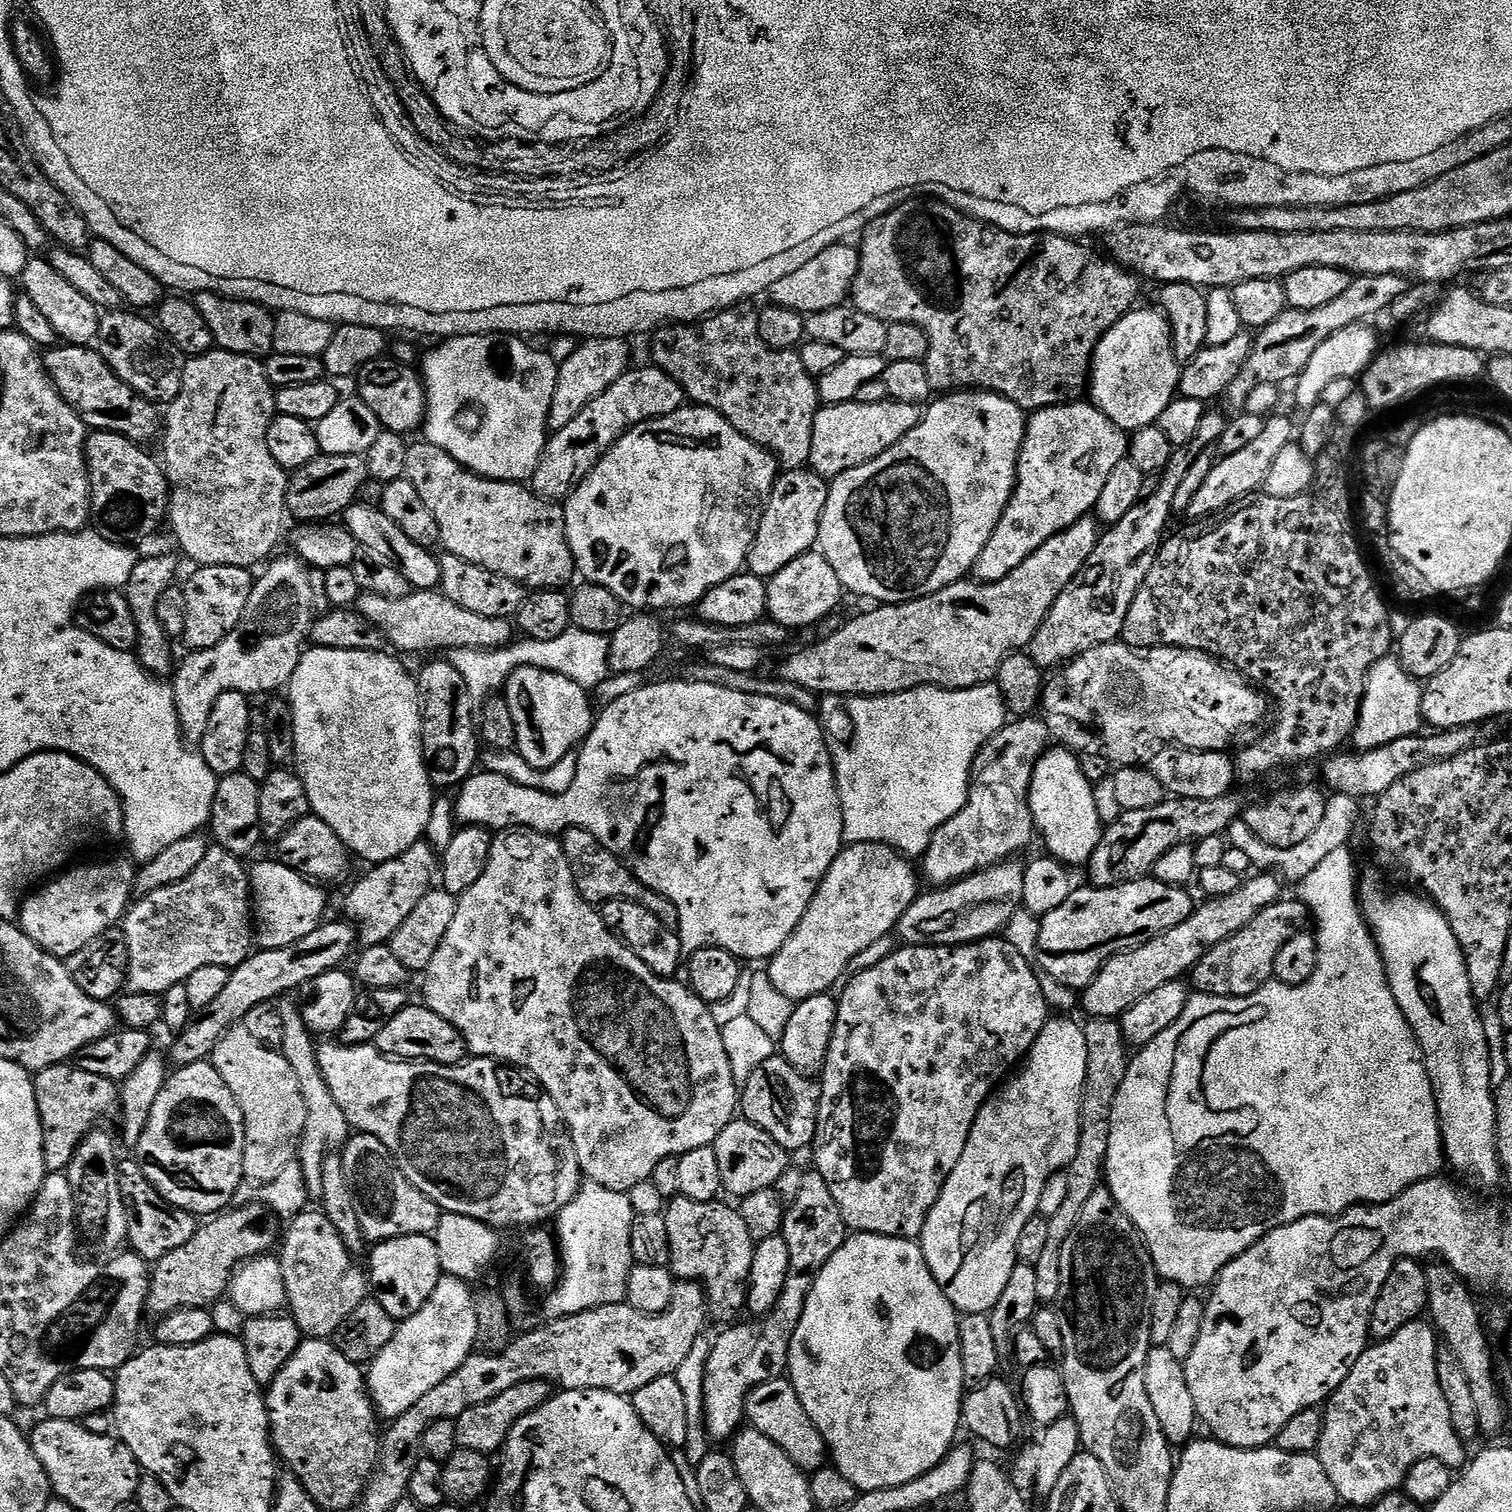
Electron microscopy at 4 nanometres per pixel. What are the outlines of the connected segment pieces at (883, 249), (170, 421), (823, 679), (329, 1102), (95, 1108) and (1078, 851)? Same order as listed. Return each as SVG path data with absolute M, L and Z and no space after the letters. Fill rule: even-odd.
M913 198L907 200L905 204L900 204L894 210L890 210L886 214L882 214L872 224L869 224L862 233L864 241L858 244L860 250L860 270L858 278L852 287L852 294L850 297L851 307L862 310L862 314L874 314L874 318L884 321L885 324L897 324L898 322L910 322L914 326L918 326L922 330L926 330L928 341L930 342L930 350L928 351L927 366L930 374L930 386L933 393L936 394L951 394L953 392L962 392L965 390L983 390L986 392L997 392L998 395L1004 396L1010 402L1017 404L1019 408L1024 409L1025 413L1031 414L1038 411L1040 408L1049 408L1050 406L1058 406L1059 404L1071 404L1079 401L1080 396L1085 395L1086 389L1090 384L1090 377L1092 374L1092 355L1096 353L1098 342L1115 326L1119 320L1126 315L1127 312L1133 311L1137 307L1138 301L1136 299L1140 296L1140 284L1142 285L1141 277L1137 276L1135 272L1120 267L1115 260L1109 258L1107 255L1095 256L1094 253L1088 252L1087 243L1081 242L1079 239L1070 236L1059 236L1053 232L1007 232L1001 228L997 228L994 224L987 224L985 220L978 220L975 216L968 216L965 212L959 212L954 206L945 204L943 200L935 198Z
M213 350L191 357L185 363L180 396L167 405L162 420L162 467L170 489L170 528L172 524L181 550L193 560L193 565L238 566L252 570L255 564L263 565L279 546L280 539L285 539L284 519L290 516L290 476L274 462L268 441L268 431L277 415L275 391L257 357Z
M1086 515L1074 526L1054 534L1054 538L1050 538L1050 542L1038 546L1038 550L1034 550L1034 554L1030 554L1030 558L1026 558L1026 562L1022 562L1022 566L1010 570L1010 574L996 584L985 584L972 578L965 578L956 581L955 584L946 586L942 590L938 590L934 594L923 596L917 600L907 600L901 604L880 604L873 607L876 608L873 612L864 612L861 616L846 621L833 636L826 637L817 648L808 648L805 652L798 652L794 656L786 657L780 664L779 679L794 682L798 686L806 686L806 690L810 690L820 698L830 696L893 696L899 692L909 692L915 688L931 688L933 686L949 688L957 692L958 690L977 688L983 684L993 683L1004 659L1014 652L1027 649L1028 644L1034 638L1034 634L1038 634L1042 622L1046 622L1046 614L1050 614L1054 602L1058 602L1058 594L1062 594L1062 590L1066 590L1066 586L1070 586L1070 582L1074 582L1074 578L1084 569L1090 554L1094 554L1094 546L1098 546L1101 535L1101 525L1091 515Z
M286 995L275 1001L275 1006L278 1014L282 1014L282 1046L278 1051L286 1058L286 1062L290 1062L290 1070L294 1070L294 1078L298 1078L298 1086L302 1086L302 1098L306 1098L308 1111L306 1126L300 1139L298 1162L306 1178L309 1201L320 1202L324 1199L322 1168L326 1166L328 1156L339 1153L348 1143L350 1125L342 1106L338 1106L338 1102L334 1100L334 1094L330 1092L330 1086L324 1081L324 1074L316 1057L318 1044L313 1033L309 1032L308 1027L304 1025L299 1003L291 995Z
M75 1063L55 1064L35 1073L32 1081L38 1114L44 1131L44 1166L49 1173L67 1173L76 1148L107 1112L115 1113L120 1104L117 1081L90 1074Z
M1049 747L1036 764L1028 795L1030 814L1036 824L1036 832L1044 835L1044 844L1052 859L1065 866L1087 865L1098 842L1104 836L1105 825L1096 805L1096 789L1082 774L1080 756L1071 748Z

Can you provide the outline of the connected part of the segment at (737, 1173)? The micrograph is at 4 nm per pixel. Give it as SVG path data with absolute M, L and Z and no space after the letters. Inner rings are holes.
M734 1118L718 1134L715 1144L711 1145L714 1155L718 1157L718 1166L722 1173L724 1192L727 1195L743 1198L754 1194L758 1190L775 1188L778 1178L790 1167L790 1153L783 1148L766 1130L757 1124L752 1124L743 1118Z

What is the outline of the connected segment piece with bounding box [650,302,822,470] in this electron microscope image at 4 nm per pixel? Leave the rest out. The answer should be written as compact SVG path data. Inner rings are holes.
M748 302L737 304L735 308L726 308L723 312L717 312L699 321L699 323L677 324L672 322L663 328L656 329L650 336L650 340L652 340L651 363L655 367L661 368L666 374L670 374L672 378L680 383L684 388L685 397L693 405L709 408L718 414L722 414L728 419L730 426L734 426L734 430L738 430L746 438L750 438L750 442L754 442L759 448L765 448L767 452L777 457L781 469L803 468L808 464L808 459L810 458L810 442L814 438L814 418L822 407L820 403L820 389L817 381L806 370L806 366L802 366L802 358L799 351L783 352L782 350L774 350L770 346L766 346L766 342L762 340L762 334L759 330L759 311L755 307L752 309L750 305L751 303Z

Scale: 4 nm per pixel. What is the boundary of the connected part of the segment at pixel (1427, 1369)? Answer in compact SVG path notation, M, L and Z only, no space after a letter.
M1423 1319L1410 1322L1410 1326L1402 1326L1398 1334L1369 1343L1358 1362L1354 1362L1342 1386L1328 1397L1323 1409L1324 1425L1318 1455L1322 1470L1326 1470L1326 1478L1334 1482L1334 1490L1343 1503L1345 1500L1356 1510L1362 1510L1377 1504L1384 1496L1399 1493L1404 1487L1406 1474L1410 1474L1410 1466L1422 1458L1438 1458L1447 1464L1453 1463L1455 1446L1461 1441L1458 1434L1454 1434L1450 1406L1446 1406L1442 1386L1438 1386L1437 1351L1438 1333L1435 1327Z

